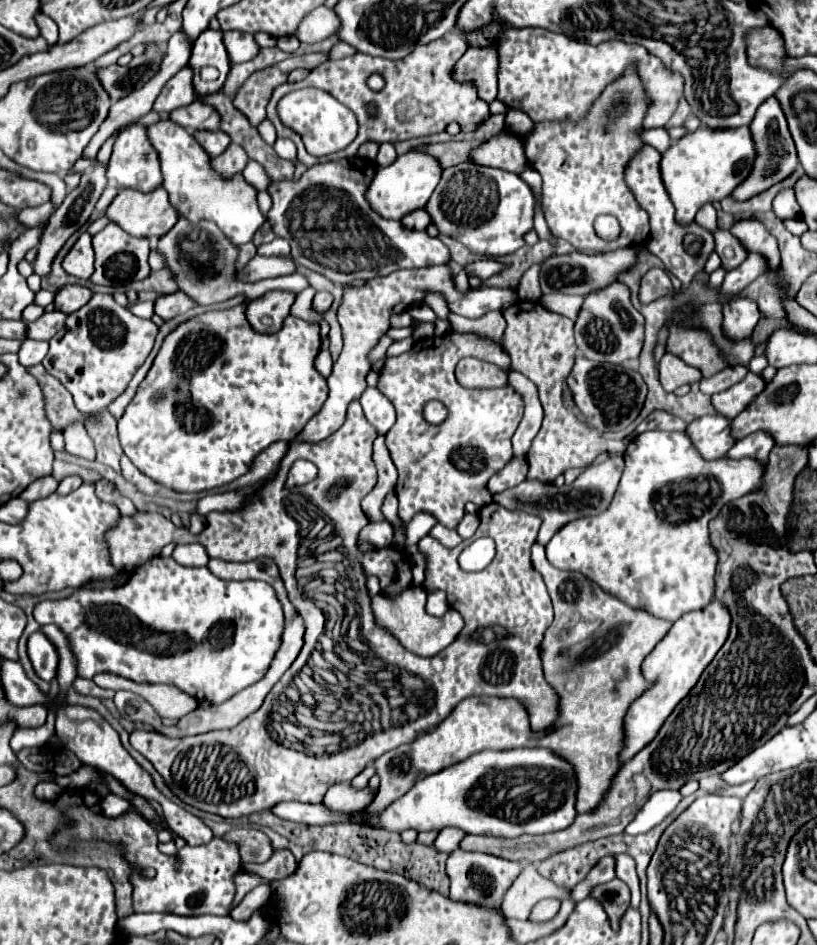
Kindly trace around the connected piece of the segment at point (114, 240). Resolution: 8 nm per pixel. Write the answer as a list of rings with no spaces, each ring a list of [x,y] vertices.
[[[109,222],[101,232],[93,236],[93,248],[95,248],[95,272],[91,276],[93,284],[103,286],[117,286],[117,284],[129,284],[133,280],[143,280],[149,276],[149,238],[145,236],[129,236],[119,224]]]

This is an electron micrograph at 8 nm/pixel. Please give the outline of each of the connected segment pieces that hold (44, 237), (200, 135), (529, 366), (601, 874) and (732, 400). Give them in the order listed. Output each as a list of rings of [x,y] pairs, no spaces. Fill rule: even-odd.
[[[97,162],[91,172],[85,172],[83,174],[81,184],[75,190],[71,190],[71,194],[63,200],[63,204],[51,214],[51,218],[47,220],[47,224],[45,224],[45,228],[41,232],[41,240],[39,240],[39,246],[37,246],[37,258],[33,262],[33,270],[35,270],[37,276],[47,276],[51,272],[53,258],[63,248],[63,244],[67,242],[67,238],[73,232],[77,232],[89,220],[89,216],[91,216],[91,212],[93,212],[93,208],[95,208],[95,204],[97,204],[97,200],[99,200],[99,196],[101,196],[101,192],[103,192],[105,186],[107,186],[105,166]]]
[[[201,130],[201,132],[195,132],[193,136],[201,144],[201,148],[205,148],[205,152],[209,152],[209,156],[213,156],[213,158],[219,156],[221,152],[225,152],[225,148],[231,142],[231,138],[225,132],[221,132],[221,130],[217,130],[217,132]]]
[[[517,302],[507,308],[503,316],[507,320],[503,344],[511,358],[511,370],[519,370],[539,388],[539,398],[545,410],[543,426],[527,452],[527,478],[551,483],[555,476],[563,474],[565,470],[585,468],[601,452],[607,452],[607,440],[595,428],[589,428],[585,420],[569,412],[563,404],[563,380],[569,376],[577,352],[573,322],[561,314],[543,308],[539,302]]]
[[[610,856],[602,858],[593,870],[589,872],[589,876],[577,884],[577,888],[571,890],[573,898],[587,898],[587,890],[593,888],[595,884],[603,884],[615,878],[615,859]]]
[[[747,372],[745,380],[741,380],[739,384],[735,384],[733,388],[719,392],[713,396],[713,406],[717,408],[717,412],[729,420],[733,420],[739,412],[743,412],[743,408],[749,406],[749,402],[759,396],[765,388],[765,380],[753,372]]]

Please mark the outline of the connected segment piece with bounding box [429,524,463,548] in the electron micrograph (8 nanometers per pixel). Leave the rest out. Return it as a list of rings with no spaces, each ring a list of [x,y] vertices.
[[[437,524],[431,532],[429,532],[433,538],[437,538],[443,546],[447,546],[447,548],[455,548],[455,546],[459,546],[461,542],[463,542],[463,538],[457,534],[457,530],[449,530],[449,528],[445,528],[445,526],[441,526],[441,524]]]

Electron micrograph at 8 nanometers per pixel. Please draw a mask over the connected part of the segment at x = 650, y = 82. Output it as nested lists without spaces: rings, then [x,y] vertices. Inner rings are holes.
[[[487,24],[479,30],[461,32],[471,48],[495,46],[499,56],[499,92],[501,100],[509,108],[517,108],[537,120],[579,120],[579,116],[591,106],[599,92],[613,82],[627,64],[637,64],[647,92],[655,104],[651,104],[645,116],[645,128],[661,128],[675,114],[679,100],[683,98],[683,80],[679,72],[673,72],[657,60],[651,52],[639,44],[625,44],[623,40],[607,40],[597,46],[589,42],[577,42],[565,34],[555,34],[543,28],[511,28],[507,24]]]

